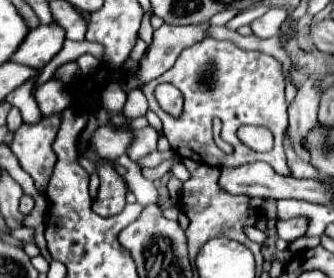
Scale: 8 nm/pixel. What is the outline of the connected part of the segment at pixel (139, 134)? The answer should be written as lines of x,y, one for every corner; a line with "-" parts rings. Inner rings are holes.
127,126
127,130
133,134
133,140
127,148
127,156
133,162
139,162
143,156
147,156
149,152
153,152
157,148
157,132
151,126
139,128
139,130

